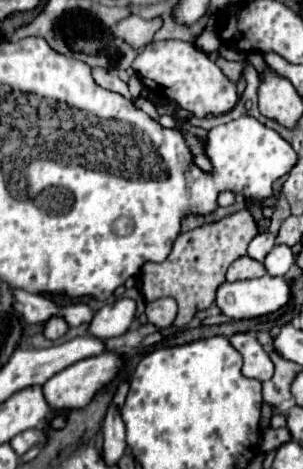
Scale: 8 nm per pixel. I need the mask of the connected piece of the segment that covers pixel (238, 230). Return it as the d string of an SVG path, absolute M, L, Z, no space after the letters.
M238 211L218 223L202 225L198 229L180 233L174 241L172 253L164 263L146 263L140 271L140 293L144 301L156 301L160 297L172 297L178 303L176 327L188 325L198 311L208 309L216 299L216 289L226 281L226 269L238 257L246 255L248 241L258 235L258 227L248 211Z

